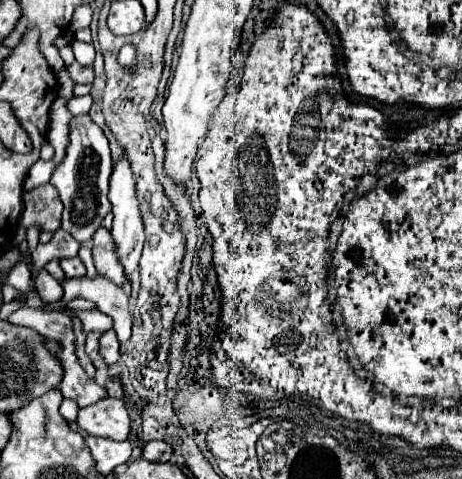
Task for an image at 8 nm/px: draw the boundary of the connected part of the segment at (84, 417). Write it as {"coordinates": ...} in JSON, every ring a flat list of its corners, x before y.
{"coordinates":[[105,396,103,400,81,408,75,422,91,436,103,436,111,440,127,440,129,436,129,414,125,402,119,398]]}

